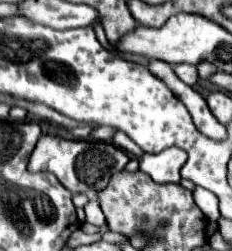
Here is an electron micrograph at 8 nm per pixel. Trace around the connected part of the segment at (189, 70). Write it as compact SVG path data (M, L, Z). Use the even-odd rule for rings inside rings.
M174 65L174 73L190 87L194 87L198 81L198 71L194 65Z

